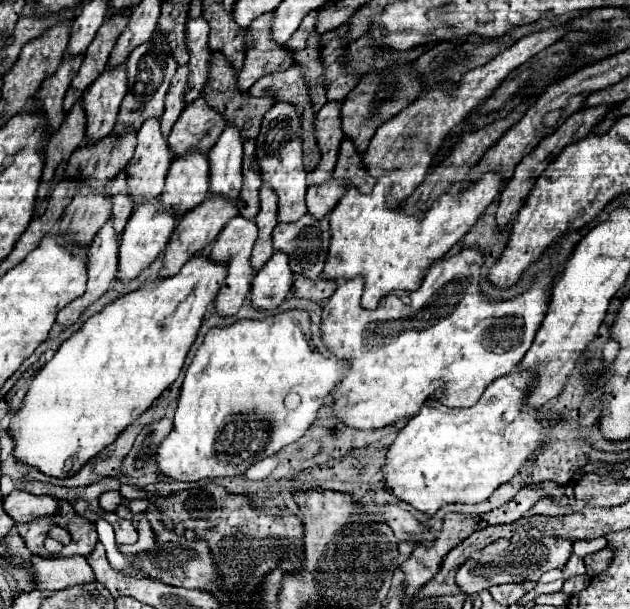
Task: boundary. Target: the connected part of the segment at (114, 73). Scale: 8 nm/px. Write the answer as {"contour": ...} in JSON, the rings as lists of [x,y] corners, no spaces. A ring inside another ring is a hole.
{"contour":[[[119,66],[107,68],[83,94],[81,106],[87,118],[85,142],[97,142],[97,138],[105,138],[105,134],[113,132],[125,90],[127,74],[125,66]]]}

